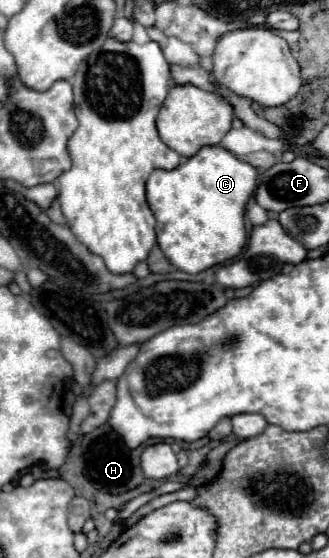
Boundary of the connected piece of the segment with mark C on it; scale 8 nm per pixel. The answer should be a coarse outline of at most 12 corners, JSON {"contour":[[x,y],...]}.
{"contour":[[218,145],[152,171],[164,257],[200,273],[240,255],[258,171]]}

